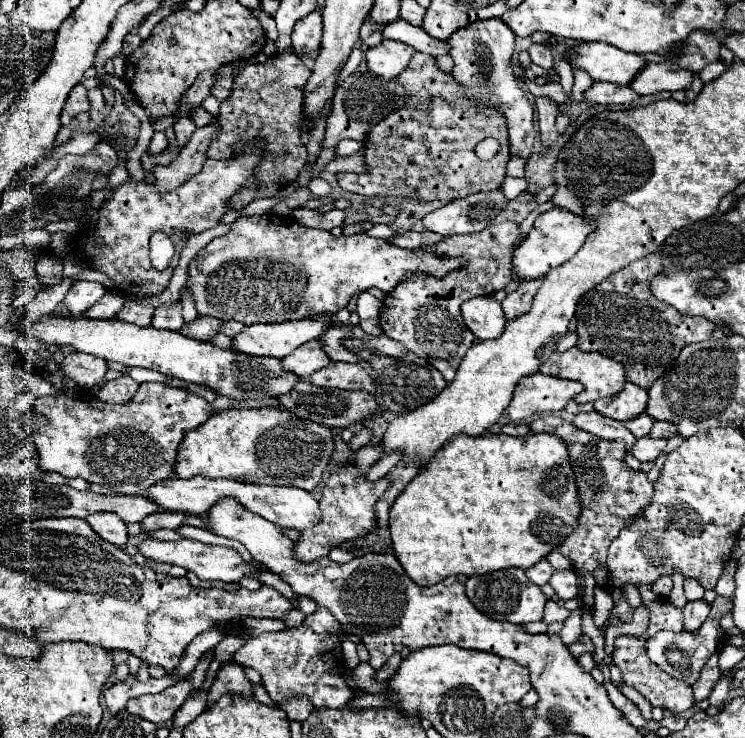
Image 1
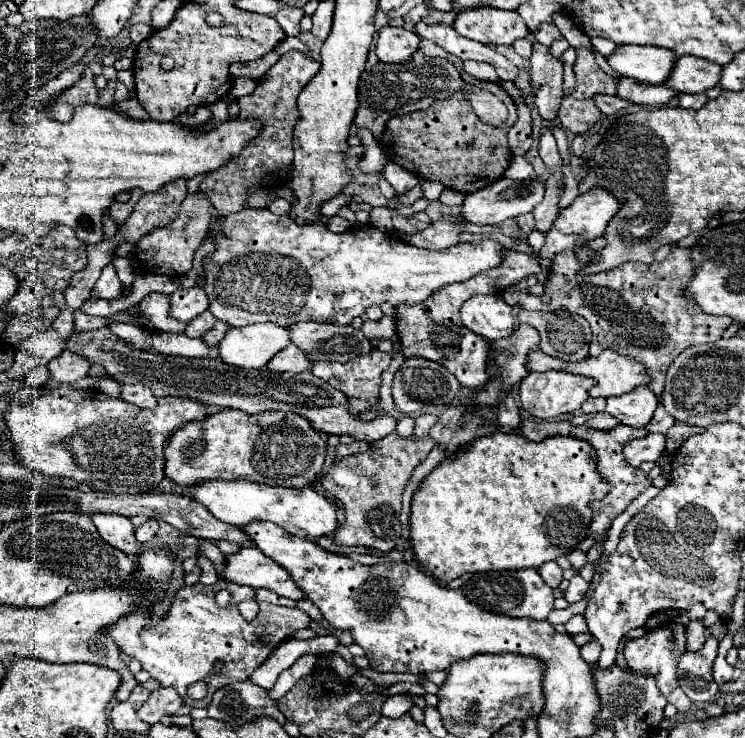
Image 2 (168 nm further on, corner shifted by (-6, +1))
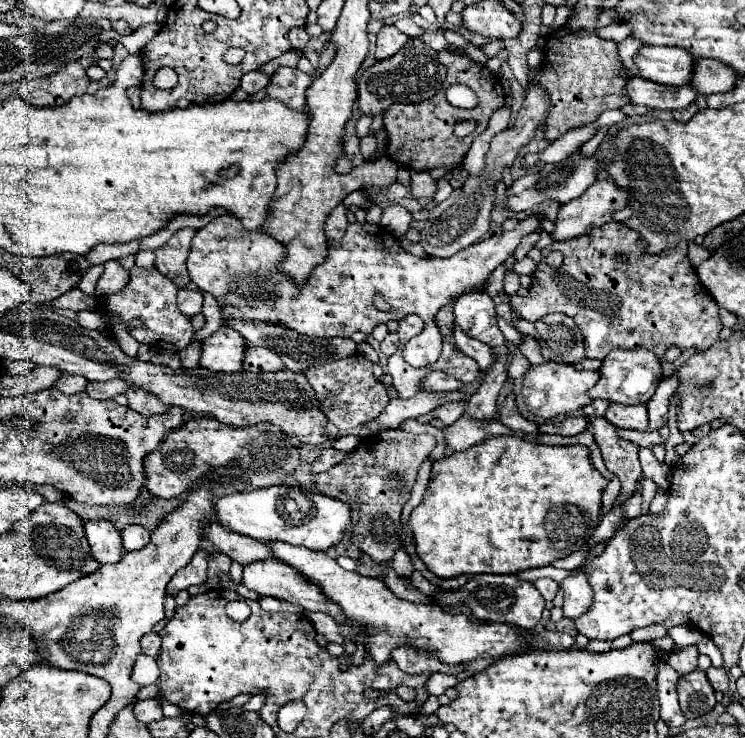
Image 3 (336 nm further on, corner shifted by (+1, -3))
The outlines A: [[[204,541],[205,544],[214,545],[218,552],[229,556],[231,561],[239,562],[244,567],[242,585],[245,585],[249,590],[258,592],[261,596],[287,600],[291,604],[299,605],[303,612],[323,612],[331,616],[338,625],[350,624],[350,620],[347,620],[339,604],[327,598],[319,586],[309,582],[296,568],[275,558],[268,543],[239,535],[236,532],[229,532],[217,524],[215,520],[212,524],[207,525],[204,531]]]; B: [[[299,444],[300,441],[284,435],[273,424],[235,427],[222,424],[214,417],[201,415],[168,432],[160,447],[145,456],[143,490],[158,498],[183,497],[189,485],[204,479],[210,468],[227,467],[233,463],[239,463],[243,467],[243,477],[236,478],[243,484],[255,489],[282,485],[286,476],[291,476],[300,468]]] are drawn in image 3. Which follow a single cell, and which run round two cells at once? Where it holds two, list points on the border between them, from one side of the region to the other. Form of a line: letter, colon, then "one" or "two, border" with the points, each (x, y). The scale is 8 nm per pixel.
A: two, border (273, 557), (253, 561), (244, 567)
B: one

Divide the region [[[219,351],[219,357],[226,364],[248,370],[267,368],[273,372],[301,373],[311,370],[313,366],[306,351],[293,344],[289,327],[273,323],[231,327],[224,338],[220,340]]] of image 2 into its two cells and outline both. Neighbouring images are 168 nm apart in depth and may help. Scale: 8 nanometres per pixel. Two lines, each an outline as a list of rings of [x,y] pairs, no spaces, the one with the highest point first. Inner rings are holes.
[[[278,324],[231,327],[219,342],[219,357],[238,368],[260,370],[292,343],[289,327]]]
[[[293,343],[279,352],[277,356],[269,360],[266,365],[267,370],[273,372],[291,372],[301,373],[311,370],[313,366],[312,360],[306,351],[296,347]]]

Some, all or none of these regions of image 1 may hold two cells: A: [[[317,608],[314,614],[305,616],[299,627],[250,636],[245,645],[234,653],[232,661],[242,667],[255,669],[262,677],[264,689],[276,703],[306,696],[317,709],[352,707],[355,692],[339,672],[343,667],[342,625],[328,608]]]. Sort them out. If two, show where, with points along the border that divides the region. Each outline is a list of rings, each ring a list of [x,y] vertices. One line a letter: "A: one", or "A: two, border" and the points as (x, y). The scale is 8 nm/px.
A: one

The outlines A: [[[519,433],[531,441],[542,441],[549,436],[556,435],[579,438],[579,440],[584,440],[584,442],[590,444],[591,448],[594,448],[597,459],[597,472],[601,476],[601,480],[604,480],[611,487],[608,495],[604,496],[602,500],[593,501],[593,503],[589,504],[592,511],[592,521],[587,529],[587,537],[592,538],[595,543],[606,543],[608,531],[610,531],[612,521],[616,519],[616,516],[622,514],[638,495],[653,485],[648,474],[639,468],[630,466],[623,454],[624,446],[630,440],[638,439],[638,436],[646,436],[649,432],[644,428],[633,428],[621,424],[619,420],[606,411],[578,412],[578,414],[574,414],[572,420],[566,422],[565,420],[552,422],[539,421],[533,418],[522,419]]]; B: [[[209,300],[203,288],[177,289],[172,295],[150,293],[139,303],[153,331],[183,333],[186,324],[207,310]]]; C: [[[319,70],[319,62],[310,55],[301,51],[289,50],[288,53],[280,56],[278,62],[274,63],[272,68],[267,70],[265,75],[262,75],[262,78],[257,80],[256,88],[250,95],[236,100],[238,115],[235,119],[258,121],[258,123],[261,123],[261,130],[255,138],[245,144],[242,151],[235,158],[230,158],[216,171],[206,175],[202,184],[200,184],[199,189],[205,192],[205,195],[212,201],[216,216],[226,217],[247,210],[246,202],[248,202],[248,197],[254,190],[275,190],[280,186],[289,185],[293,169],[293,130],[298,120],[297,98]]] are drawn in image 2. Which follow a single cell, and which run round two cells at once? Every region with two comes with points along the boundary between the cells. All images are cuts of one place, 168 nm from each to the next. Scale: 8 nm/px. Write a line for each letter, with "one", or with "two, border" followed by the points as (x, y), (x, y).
A: two, border (569, 421), (575, 425), (585, 425), (594, 429), (610, 429), (620, 424)
B: two, border (170, 296), (168, 313), (184, 325)
C: one

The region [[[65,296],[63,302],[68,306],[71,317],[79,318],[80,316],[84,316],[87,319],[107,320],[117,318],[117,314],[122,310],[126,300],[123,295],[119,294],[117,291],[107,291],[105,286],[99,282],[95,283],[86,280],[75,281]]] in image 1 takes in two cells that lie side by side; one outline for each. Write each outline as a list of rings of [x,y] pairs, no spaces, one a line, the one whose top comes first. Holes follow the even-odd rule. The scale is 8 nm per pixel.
[[[75,281],[71,289],[67,291],[64,304],[68,306],[71,317],[79,318],[84,311],[100,301],[107,292],[105,286],[93,281]]]
[[[107,291],[104,297],[84,311],[83,316],[87,319],[112,319],[117,318],[118,312],[122,310],[125,298],[117,291]]]

